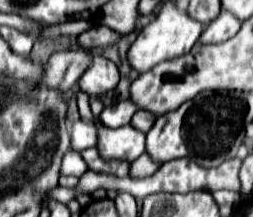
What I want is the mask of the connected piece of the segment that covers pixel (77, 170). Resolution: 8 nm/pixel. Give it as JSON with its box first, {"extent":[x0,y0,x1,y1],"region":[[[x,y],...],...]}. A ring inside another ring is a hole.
{"extent":[61,150,87,176],"region":[[[69,150],[63,156],[63,164],[61,164],[61,176],[83,176],[83,172],[87,172],[87,164],[83,162],[83,158],[79,156],[79,152]]]}

